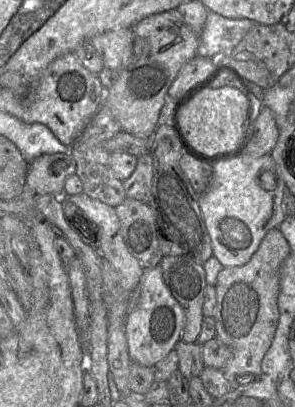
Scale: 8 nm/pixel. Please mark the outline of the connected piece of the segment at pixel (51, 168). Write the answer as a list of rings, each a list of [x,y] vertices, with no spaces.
[[[69,151],[40,155],[28,163],[26,189],[34,196],[62,196],[65,179],[75,172],[76,162]]]

